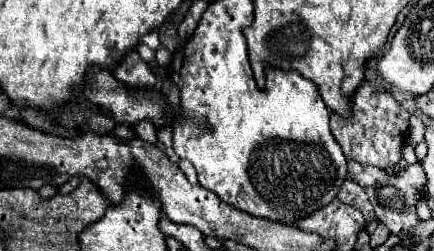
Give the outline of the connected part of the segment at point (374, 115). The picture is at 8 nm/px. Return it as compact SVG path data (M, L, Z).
M363 83L351 97L349 109L351 109L349 117L331 113L331 133L337 139L337 143L341 145L345 157L351 161L357 161L361 165L375 165L379 169L391 171L403 159L403 143L405 143L405 135L409 131L409 113L393 99L393 95L387 89L383 89L381 85L375 85L375 83Z

